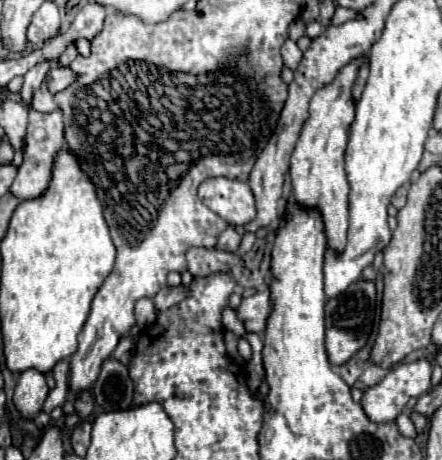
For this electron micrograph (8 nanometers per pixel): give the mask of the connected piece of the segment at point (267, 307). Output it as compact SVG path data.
M266 289L248 299L242 299L242 305L238 307L236 315L246 325L248 331L262 333L266 329L270 311L272 311L272 297L270 297L270 291Z

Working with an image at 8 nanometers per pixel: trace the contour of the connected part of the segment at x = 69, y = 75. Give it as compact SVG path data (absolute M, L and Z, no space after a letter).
M52 67L48 71L48 87L52 93L64 91L66 87L70 87L70 83L74 83L74 79L78 79L78 75L74 75L70 67Z

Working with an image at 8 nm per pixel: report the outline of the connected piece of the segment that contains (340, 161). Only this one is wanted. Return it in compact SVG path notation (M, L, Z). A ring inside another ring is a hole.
M366 57L354 59L344 69L338 71L336 79L320 89L310 101L310 117L302 127L300 139L292 151L290 159L290 177L292 177L292 193L300 207L320 211L326 243L330 251L342 251L346 247L346 229L348 229L348 181L344 171L344 149L348 143L348 129L354 121L354 99L352 99L352 83L356 79L356 71Z

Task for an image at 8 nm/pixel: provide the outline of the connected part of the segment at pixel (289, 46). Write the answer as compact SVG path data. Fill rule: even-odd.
M288 39L284 45L282 45L282 59L284 59L284 65L290 67L290 69L296 69L296 65L300 63L302 59L302 51L298 49L298 45Z

